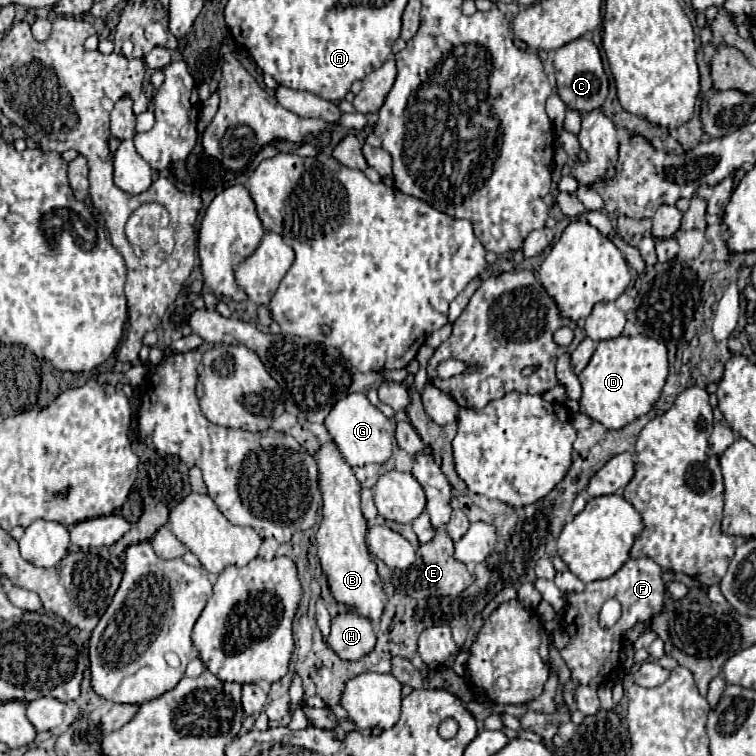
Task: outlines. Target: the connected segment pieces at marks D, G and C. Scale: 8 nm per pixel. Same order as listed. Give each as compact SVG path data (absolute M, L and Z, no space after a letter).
M619 336L613 340L601 340L587 368L579 374L583 386L583 412L607 430L621 430L631 420L647 414L659 400L667 370L667 348L663 342L647 336Z
M349 394L343 400L335 404L335 408L329 412L325 426L333 438L333 442L339 446L345 462L351 468L359 468L365 464L383 464L391 458L393 448L393 422L387 420L369 400L365 394Z
M577 38L577 40L565 44L563 48L559 48L555 54L553 66L555 66L555 78L557 78L557 94L569 110L577 110L577 112L585 114L585 112L603 108L607 90L609 90L609 80L603 70L601 54L591 40Z

